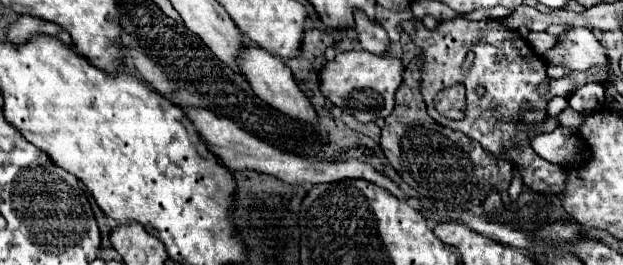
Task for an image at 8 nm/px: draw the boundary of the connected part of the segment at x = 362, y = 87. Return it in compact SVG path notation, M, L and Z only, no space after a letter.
M365 50L339 52L333 62L327 62L319 72L319 90L345 114L361 122L373 122L387 118L395 106L395 90L401 86L403 62L389 54L375 56Z

